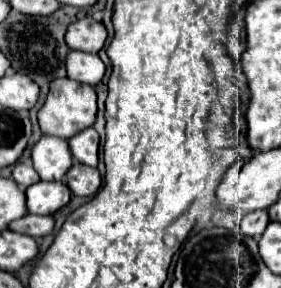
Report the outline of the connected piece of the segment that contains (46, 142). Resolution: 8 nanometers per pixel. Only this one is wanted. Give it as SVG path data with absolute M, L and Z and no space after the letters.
M43 136L33 146L31 158L41 180L63 180L73 164L67 140L55 136Z

